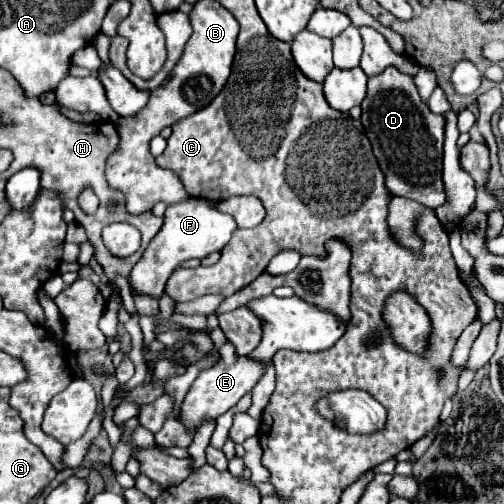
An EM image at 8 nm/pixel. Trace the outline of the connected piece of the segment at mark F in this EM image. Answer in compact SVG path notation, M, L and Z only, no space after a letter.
M188 198L182 204L168 206L160 232L152 238L146 252L142 254L142 258L138 260L138 264L134 264L134 268L130 272L130 280L132 280L130 288L140 294L160 298L164 292L164 284L170 278L176 264L180 264L188 258L204 258L212 252L220 252L224 248L224 244L230 240L234 228L236 228L234 218L212 208L208 204L208 200Z

